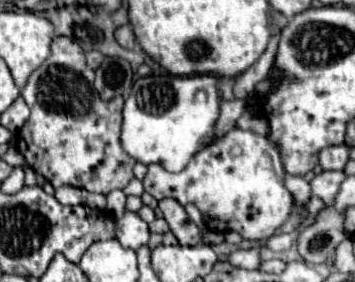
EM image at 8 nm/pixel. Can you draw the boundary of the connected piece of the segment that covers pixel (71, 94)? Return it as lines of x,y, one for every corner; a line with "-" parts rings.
66,36
54,38
50,58
38,70
32,72
32,76
28,78
28,84
22,88
22,98
26,100
30,108
30,118
26,120
24,128
18,132
16,146
26,158
28,166
36,174
44,176
54,188
68,184
76,188
86,188
88,192
108,194
114,188
124,188
134,178
132,166
136,160
132,160
132,156
124,152
120,142
124,98
116,96
110,102
100,100
98,92
90,88
88,82
84,80
82,76
84,70
86,70
86,58
82,48

